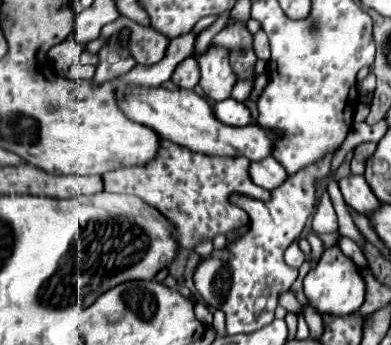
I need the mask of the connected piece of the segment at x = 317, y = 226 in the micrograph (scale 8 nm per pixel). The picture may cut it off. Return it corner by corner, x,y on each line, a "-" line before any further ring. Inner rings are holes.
322,193
320,197
320,209
316,211
314,219
312,219
312,229
316,235
320,233
332,233
338,229
338,221
336,221
336,213
334,207
330,203
328,193

